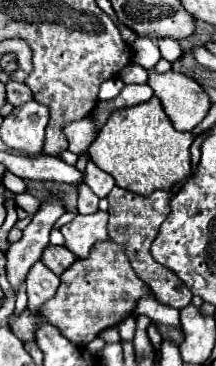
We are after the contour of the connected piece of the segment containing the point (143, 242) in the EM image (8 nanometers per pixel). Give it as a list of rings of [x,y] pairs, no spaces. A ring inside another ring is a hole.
[[[114,187],[108,195],[108,201],[110,201],[110,209],[108,209],[108,213],[110,213],[110,221],[108,221],[110,239],[124,247],[126,257],[130,259],[130,265],[134,267],[134,273],[152,289],[154,299],[158,303],[174,307],[174,309],[182,309],[182,307],[190,305],[190,299],[192,299],[190,289],[184,283],[180,283],[178,277],[170,269],[162,267],[160,263],[156,263],[150,257],[150,245],[156,239],[162,221],[170,213],[170,195],[168,195],[168,191],[154,191],[152,195],[144,197],[144,195],[136,195],[132,191]]]

